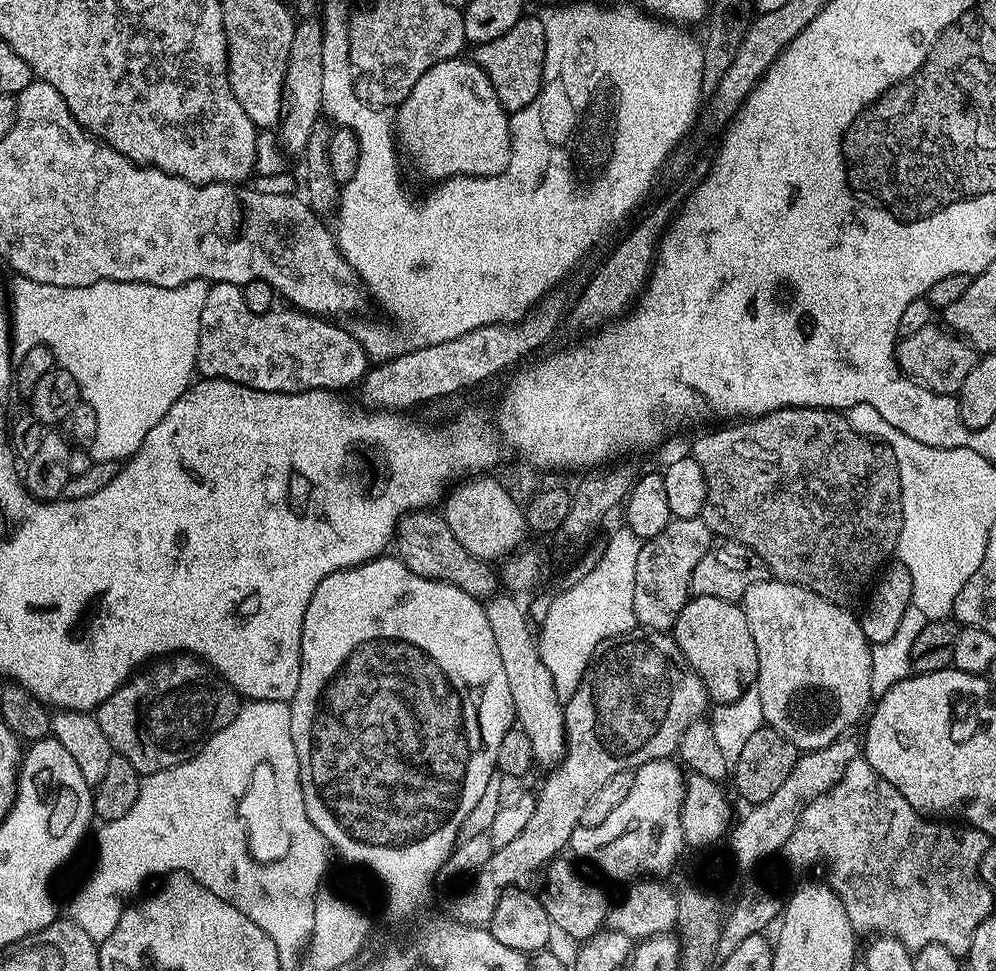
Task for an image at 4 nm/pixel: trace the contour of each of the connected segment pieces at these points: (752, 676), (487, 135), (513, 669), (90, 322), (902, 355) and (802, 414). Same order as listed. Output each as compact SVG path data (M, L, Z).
M692 596L678 614L674 639L686 662L696 671L698 678L702 678L709 701L717 705L729 704L755 685L758 650L739 603L709 596Z
M464 59L430 66L394 112L399 151L431 182L452 176L497 176L510 162L509 113L498 102L490 78L471 59Z
M497 594L483 601L484 613L490 621L494 642L498 642L498 654L506 670L506 682L510 682L510 698L516 711L515 723L530 738L535 763L551 770L564 757L566 734L564 733L564 704L554 690L554 678L542 662L540 649L534 639L534 628L528 625L528 616L512 594Z
M23 278L13 279L12 300L10 299L10 319L12 322L12 350L13 353L23 353L25 348L35 344L44 344L52 351L52 359L59 367L74 374L74 382L80 387L80 399L94 410L94 418L98 418L98 430L91 444L87 445L87 451L97 464L116 464L123 462L136 452L138 446L150 434L150 430L164 417L166 410L178 402L180 395L190 386L196 372L196 355L198 354L198 342L200 341L200 323L202 322L202 306L204 305L205 281L191 280L182 286L167 288L166 286L154 286L142 282L126 282L125 280L103 280L94 282L85 288L63 288L62 286L50 286L42 282L34 282Z
M933 322L922 326L922 330L915 334L903 337L897 343L896 361L900 363L900 371L923 388L950 396L958 392L963 380L977 364L978 353L963 336Z
M779 408L764 416L735 424L738 425L734 428L720 428L717 432L708 432L698 437L690 448L690 455L696 459L698 466L702 466L702 474L706 474L706 506L702 517L713 537L733 540L746 546L775 579L809 588L814 594L841 606L851 605L851 600L858 599L860 595L861 599L881 571L882 565L889 559L887 556L891 557L895 553L902 530L904 492L900 489L900 475L891 448L858 434L854 426L850 426L843 411L830 408Z

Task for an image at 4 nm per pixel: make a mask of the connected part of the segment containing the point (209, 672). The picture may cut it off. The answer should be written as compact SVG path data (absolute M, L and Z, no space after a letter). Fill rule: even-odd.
M173 654L151 661L129 676L122 687L114 690L114 694L110 694L110 698L106 698L106 702L95 709L94 715L98 726L102 726L102 734L106 734L113 753L126 758L126 762L130 762L136 772L152 776L155 772L170 770L196 755L213 734L234 722L241 703L236 689L230 687L227 680L223 680L199 656Z

